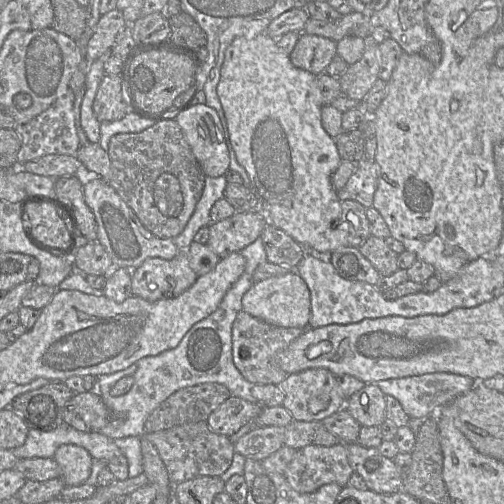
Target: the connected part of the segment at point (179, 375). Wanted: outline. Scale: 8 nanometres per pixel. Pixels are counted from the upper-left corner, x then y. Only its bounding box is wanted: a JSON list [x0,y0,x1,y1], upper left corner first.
[96,237,267,477]

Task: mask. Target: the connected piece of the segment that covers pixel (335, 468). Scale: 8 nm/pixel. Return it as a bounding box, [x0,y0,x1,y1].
[284,443,353,493]

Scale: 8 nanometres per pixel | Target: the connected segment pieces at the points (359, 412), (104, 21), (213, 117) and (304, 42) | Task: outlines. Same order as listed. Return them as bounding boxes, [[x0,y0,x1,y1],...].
[[344,384,386,426],[85,9,130,65],[177,104,230,176],[290,32,336,76]]

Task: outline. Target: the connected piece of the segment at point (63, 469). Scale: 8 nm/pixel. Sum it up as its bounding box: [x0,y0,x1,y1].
[54,444,94,486]

